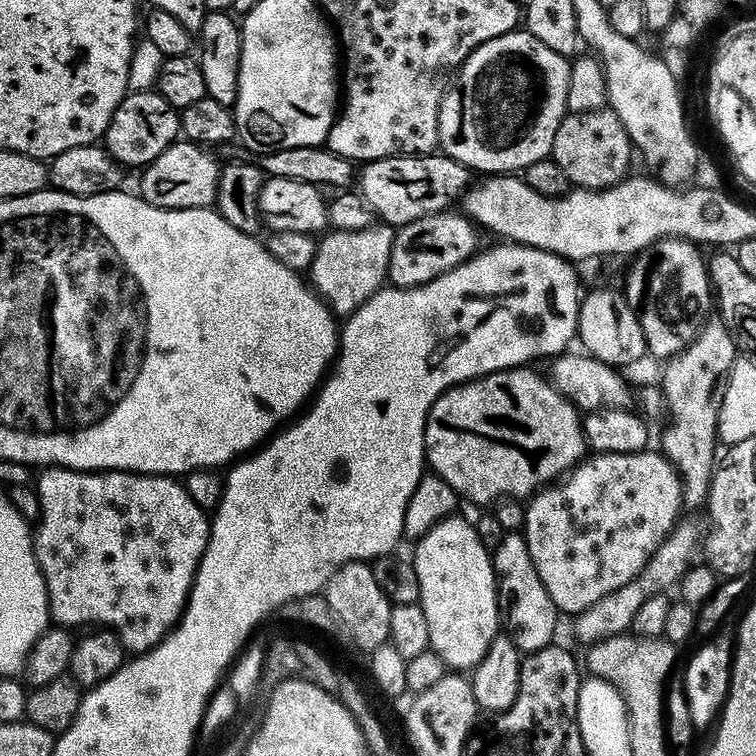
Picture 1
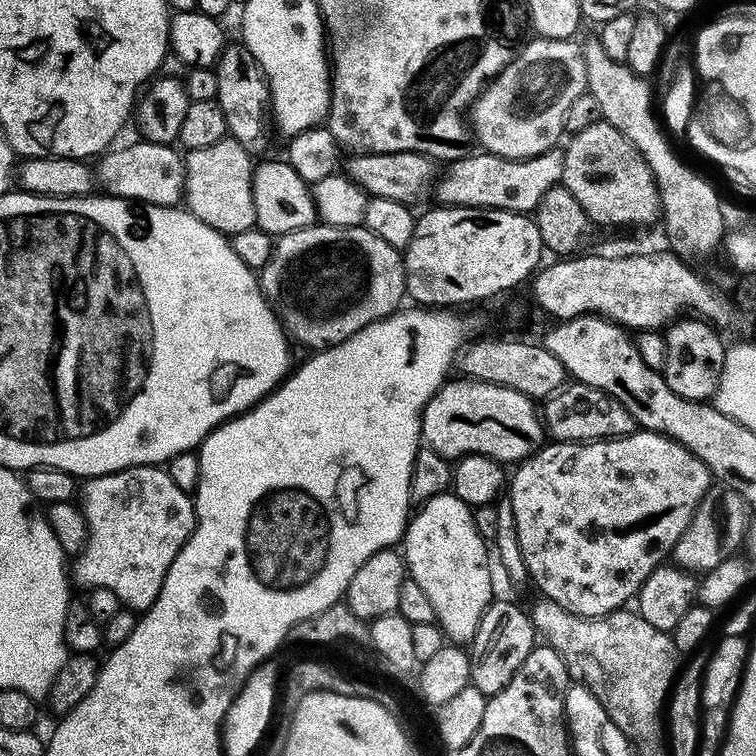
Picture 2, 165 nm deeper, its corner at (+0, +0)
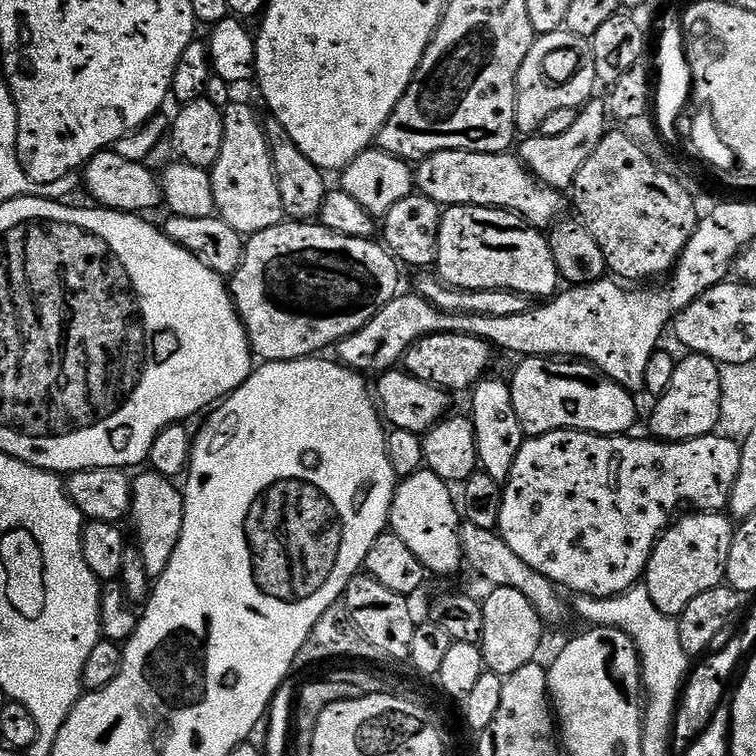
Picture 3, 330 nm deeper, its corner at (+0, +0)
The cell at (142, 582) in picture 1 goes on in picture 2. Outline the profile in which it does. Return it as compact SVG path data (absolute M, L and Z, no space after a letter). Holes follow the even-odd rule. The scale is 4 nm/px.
M139 464L137 468L123 468L120 472L111 472L105 476L94 476L85 479L78 492L78 503L80 509L84 511L84 517L88 523L88 541L83 550L80 551L79 556L75 557L70 568L75 583L77 580L84 588L105 588L106 591L113 592L121 600L119 603L123 607L133 610L146 610L158 598L158 594L162 590L162 582L166 578L174 558L178 558L182 546L190 538L193 528L196 527L196 509L193 497L187 492L178 490L177 484L174 483L174 478L170 478L170 474L163 467L154 464Z

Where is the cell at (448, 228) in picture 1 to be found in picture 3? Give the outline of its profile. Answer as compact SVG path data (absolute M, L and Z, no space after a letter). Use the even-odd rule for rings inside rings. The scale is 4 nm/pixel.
M450 204L441 211L434 272L443 283L454 288L509 288L511 292L520 292L529 298L551 297L558 288L547 235L527 224L516 212L477 204Z

